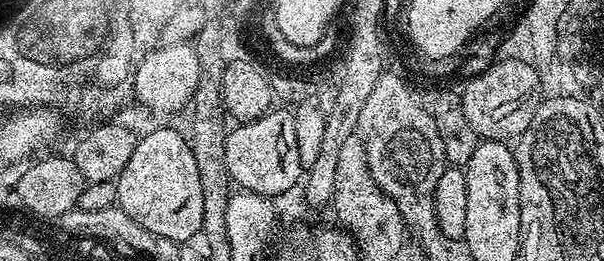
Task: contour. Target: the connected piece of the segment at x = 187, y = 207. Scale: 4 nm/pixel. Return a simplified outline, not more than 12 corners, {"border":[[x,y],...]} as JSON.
{"border":[[175,128],[142,133],[118,207],[163,242],[202,230],[193,150]]}

